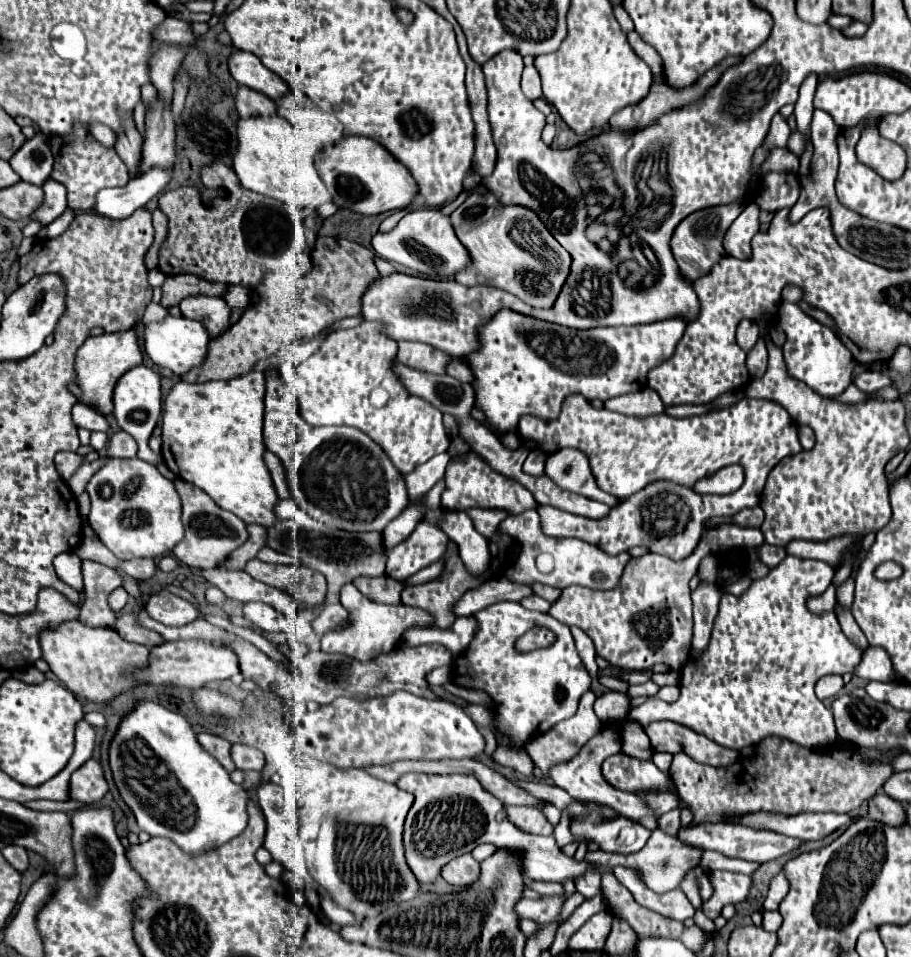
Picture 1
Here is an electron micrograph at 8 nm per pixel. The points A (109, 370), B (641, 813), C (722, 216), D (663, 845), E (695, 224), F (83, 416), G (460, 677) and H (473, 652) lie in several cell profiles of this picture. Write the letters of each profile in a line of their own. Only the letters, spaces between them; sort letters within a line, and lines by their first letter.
A
B
C E
D
F
G H

